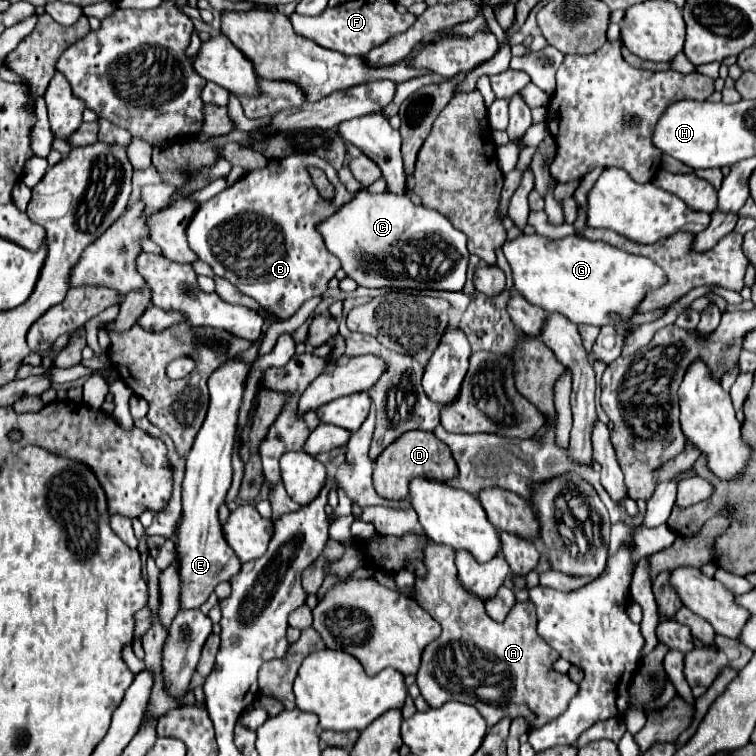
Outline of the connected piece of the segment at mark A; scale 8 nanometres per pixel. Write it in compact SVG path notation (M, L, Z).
M431 538L425 540L425 546L423 564L427 568L427 574L423 578L415 578L415 592L411 594L411 600L415 600L441 624L441 636L425 646L421 668L417 672L417 686L427 704L431 708L439 708L451 700L471 704L481 712L487 728L495 726L501 718L513 720L517 716L523 716L531 728L539 728L563 714L579 686L567 674L553 672L551 666L559 654L537 634L537 616L533 602L517 602L505 622L491 620L486 614L484 603L459 588L459 582L455 580L455 550L437 544Z

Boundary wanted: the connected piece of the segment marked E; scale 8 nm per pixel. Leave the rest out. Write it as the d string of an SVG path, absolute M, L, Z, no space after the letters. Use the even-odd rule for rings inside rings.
M235 358L223 364L223 368L215 370L215 374L209 380L209 394L211 394L209 412L187 456L187 468L183 478L183 500L181 500L183 512L177 532L177 552L179 552L177 560L181 582L179 604L183 610L199 608L215 590L215 586L235 576L235 572L239 572L241 566L241 562L235 560L235 554L231 552L231 548L227 548L227 542L223 540L217 508L225 502L233 478L231 454L235 444L235 426L249 368L251 368L249 364L243 364L239 358Z

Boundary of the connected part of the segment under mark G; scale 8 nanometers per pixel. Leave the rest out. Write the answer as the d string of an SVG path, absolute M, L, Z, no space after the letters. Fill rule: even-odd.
M521 234L513 242L505 242L503 252L513 270L515 290L527 302L545 312L567 316L567 320L577 326L615 326L617 320L611 318L611 314L615 314L619 322L629 322L633 314L637 314L647 292L661 288L667 282L665 272L653 260L579 236L549 240L539 234Z

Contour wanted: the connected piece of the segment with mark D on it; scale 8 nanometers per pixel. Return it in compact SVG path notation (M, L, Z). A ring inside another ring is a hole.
M407 432L407 436L399 438L391 448L385 448L385 452L375 462L373 472L373 486L379 496L387 500L407 500L409 498L409 482L413 478L427 478L435 482L449 482L451 478L459 476L457 464L449 452L449 448L435 438L433 432Z

